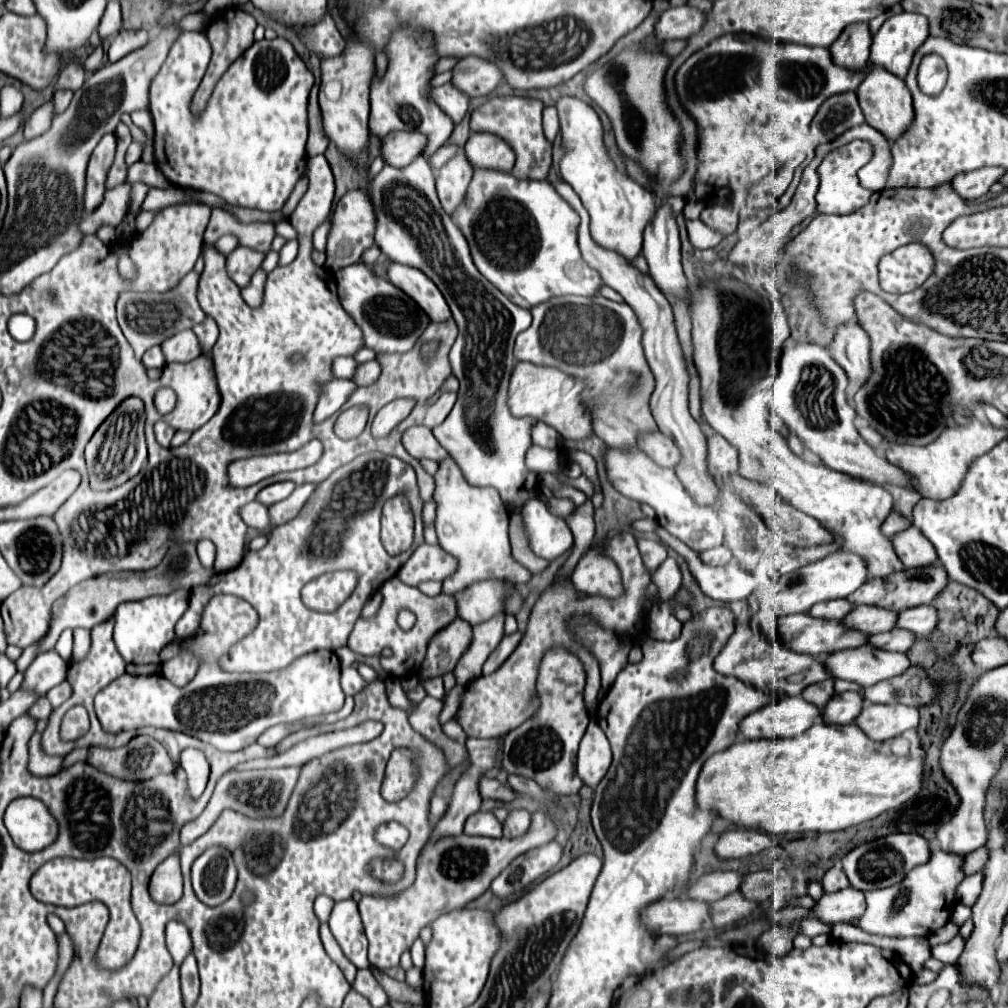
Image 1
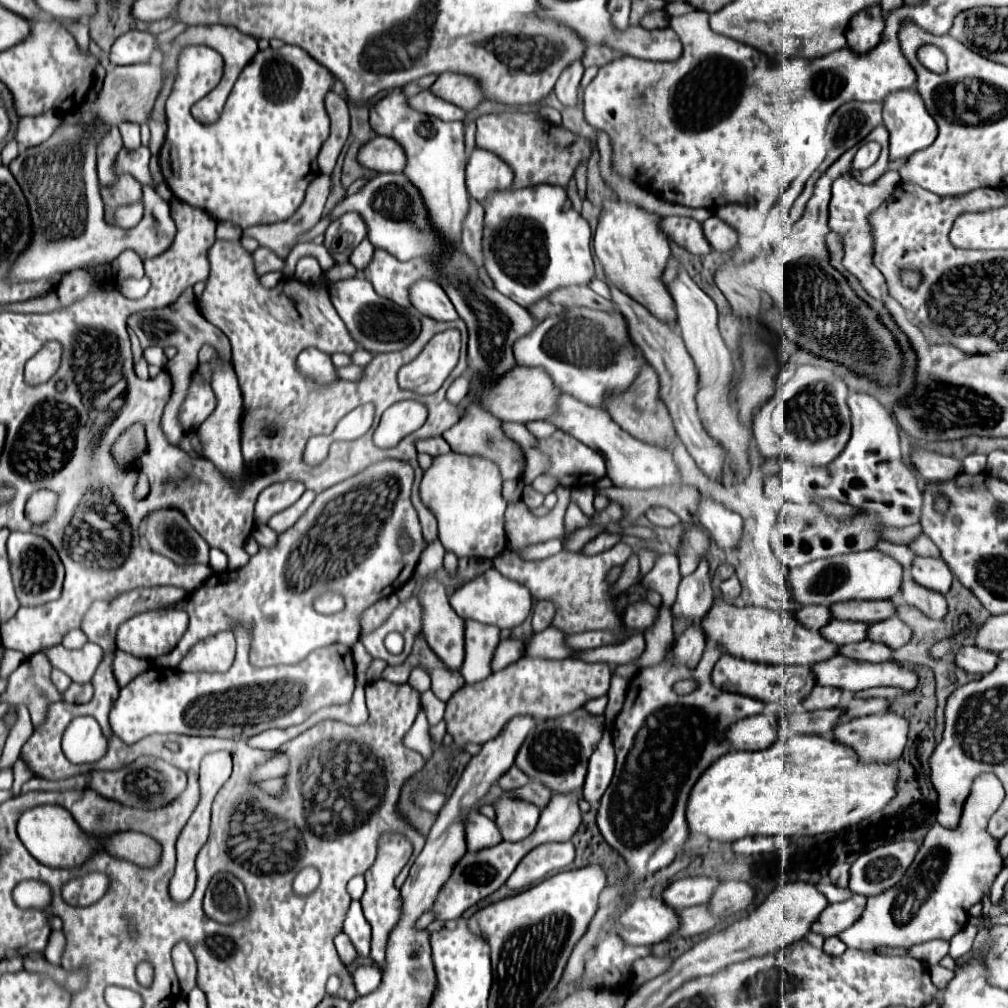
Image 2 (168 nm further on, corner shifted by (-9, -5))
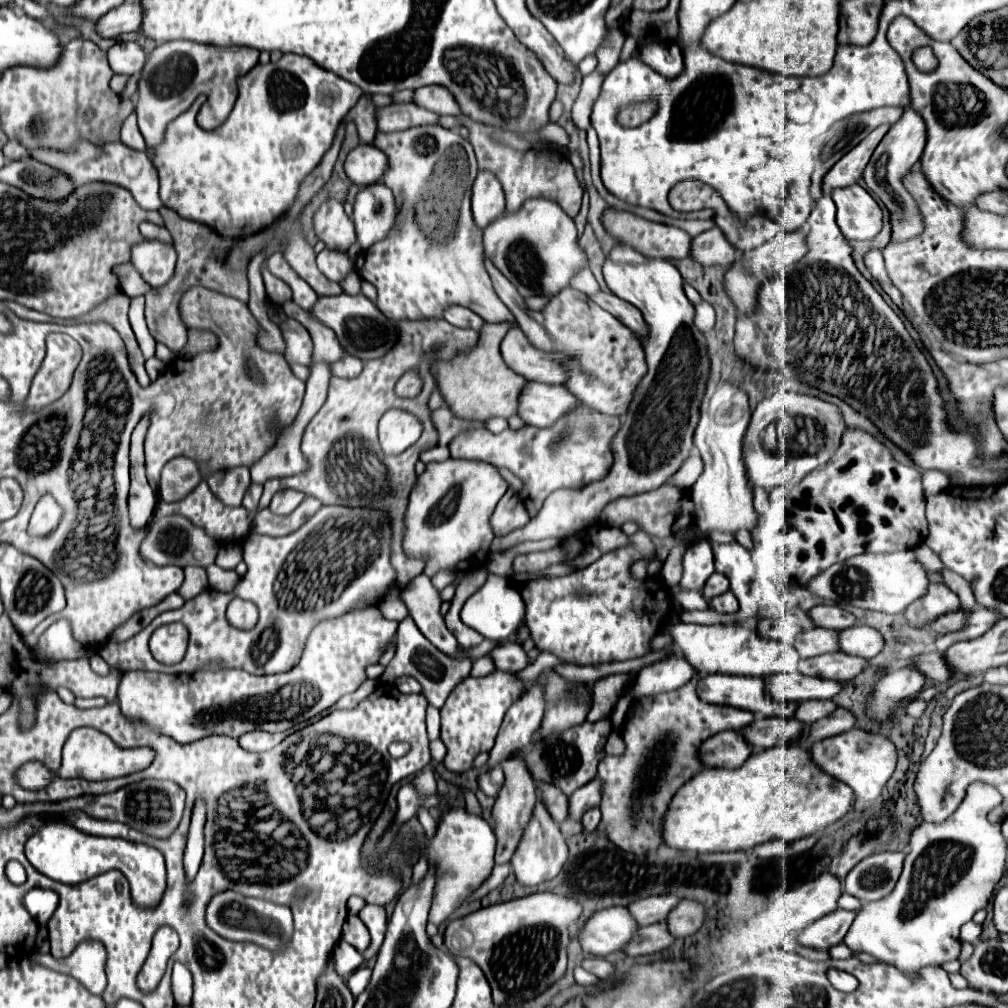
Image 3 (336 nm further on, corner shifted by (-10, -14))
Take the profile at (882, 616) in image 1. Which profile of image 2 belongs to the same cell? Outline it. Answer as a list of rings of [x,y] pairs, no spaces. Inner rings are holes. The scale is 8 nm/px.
[[[831,619],[831,623],[827,627],[821,629],[823,637],[841,645],[847,643],[857,643],[857,641],[865,641],[867,639],[867,631],[869,625],[861,623],[861,621],[841,621],[841,619]]]

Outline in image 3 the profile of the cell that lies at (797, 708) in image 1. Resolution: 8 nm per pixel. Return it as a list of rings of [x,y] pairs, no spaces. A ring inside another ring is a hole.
[[[736,730],[720,732],[700,744],[700,760],[704,760],[704,768],[738,768],[750,756],[750,746]]]

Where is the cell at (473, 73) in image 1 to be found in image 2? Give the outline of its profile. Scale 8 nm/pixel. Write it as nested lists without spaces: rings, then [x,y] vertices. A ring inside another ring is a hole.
[[[441,73],[439,79],[431,85],[431,91],[435,95],[441,95],[441,99],[463,107],[465,111],[475,109],[485,99],[481,83],[475,77],[463,73]]]

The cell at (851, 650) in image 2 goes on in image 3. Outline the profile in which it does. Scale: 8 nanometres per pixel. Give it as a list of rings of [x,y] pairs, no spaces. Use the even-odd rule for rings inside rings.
[[[828,652],[828,654],[820,654],[814,658],[802,660],[800,672],[806,676],[846,682],[846,680],[856,678],[864,666],[866,666],[864,658],[848,656],[844,652]]]

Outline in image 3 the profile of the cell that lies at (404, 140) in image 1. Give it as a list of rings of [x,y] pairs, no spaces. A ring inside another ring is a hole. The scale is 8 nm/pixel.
[[[360,144],[354,150],[350,150],[350,154],[346,156],[344,172],[354,184],[368,186],[382,178],[386,166],[388,158],[384,152],[380,152],[372,144]]]

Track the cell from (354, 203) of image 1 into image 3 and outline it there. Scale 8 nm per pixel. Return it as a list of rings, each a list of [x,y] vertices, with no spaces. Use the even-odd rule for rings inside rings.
[[[330,198],[314,212],[312,228],[328,248],[346,252],[352,242],[356,242],[356,232],[352,220],[346,216],[342,202]]]

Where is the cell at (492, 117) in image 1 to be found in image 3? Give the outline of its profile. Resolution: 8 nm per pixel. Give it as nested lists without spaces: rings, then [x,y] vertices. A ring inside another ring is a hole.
[[[474,122],[470,130],[470,144],[474,148],[476,160],[478,160],[478,170],[488,170],[494,176],[498,176],[504,194],[506,194],[506,212],[518,212],[520,204],[524,204],[524,200],[528,198],[536,198],[536,196],[544,196],[548,200],[556,200],[556,204],[560,204],[560,208],[574,218],[580,210],[580,202],[582,202],[582,186],[574,174],[572,164],[562,156],[562,160],[558,162],[556,156],[538,156],[536,152],[518,152],[506,144],[500,144],[494,140],[494,132],[498,132],[492,126],[486,126],[482,122]]]

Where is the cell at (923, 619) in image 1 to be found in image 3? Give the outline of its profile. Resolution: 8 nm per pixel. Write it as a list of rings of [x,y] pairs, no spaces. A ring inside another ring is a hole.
[[[852,626],[838,632],[838,650],[848,656],[874,658],[884,648],[884,638],[870,626]]]

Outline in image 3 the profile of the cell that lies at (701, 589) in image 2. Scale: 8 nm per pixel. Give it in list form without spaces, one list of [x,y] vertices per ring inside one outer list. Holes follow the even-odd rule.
[[[708,540],[690,544],[682,556],[682,564],[684,564],[684,576],[680,580],[680,586],[688,588],[688,590],[692,590],[692,588],[702,590],[704,582],[714,572],[712,544]]]

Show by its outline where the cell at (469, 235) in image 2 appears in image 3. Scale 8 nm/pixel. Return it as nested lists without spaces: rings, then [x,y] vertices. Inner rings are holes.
[[[486,260],[486,270],[492,278],[496,294],[510,308],[510,312],[516,318],[516,324],[528,336],[530,344],[536,344],[536,348],[562,352],[568,356],[566,362],[568,380],[564,382],[564,386],[586,408],[610,416],[622,416],[626,412],[634,388],[638,386],[640,378],[646,374],[644,350],[638,336],[628,326],[624,326],[618,318],[598,308],[598,304],[594,304],[586,294],[570,286],[564,288],[564,292],[558,292],[558,296],[552,296],[550,302],[540,312],[528,310],[520,292],[516,292],[516,288],[488,260]]]

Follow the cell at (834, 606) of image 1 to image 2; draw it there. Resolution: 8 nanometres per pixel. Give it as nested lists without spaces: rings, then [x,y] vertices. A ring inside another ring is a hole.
[[[803,607],[797,611],[797,619],[813,631],[819,631],[831,621],[831,611],[829,607]]]

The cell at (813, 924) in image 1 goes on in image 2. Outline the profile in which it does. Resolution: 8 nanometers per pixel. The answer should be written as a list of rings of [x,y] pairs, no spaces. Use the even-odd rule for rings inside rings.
[[[979,775],[971,795],[965,801],[957,829],[945,829],[939,823],[927,833],[915,861],[905,877],[889,891],[869,897],[867,909],[839,939],[853,949],[873,951],[879,945],[909,947],[931,939],[951,939],[967,925],[967,911],[981,901],[1001,869],[997,841],[987,833],[987,821],[1003,801],[1005,791],[995,775]]]

